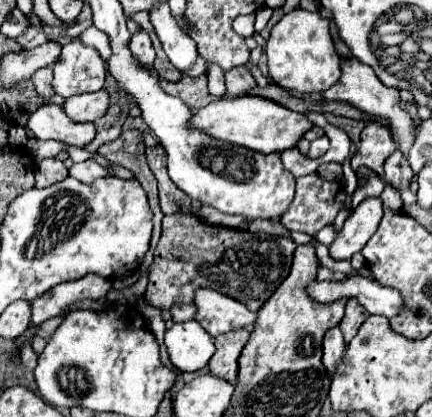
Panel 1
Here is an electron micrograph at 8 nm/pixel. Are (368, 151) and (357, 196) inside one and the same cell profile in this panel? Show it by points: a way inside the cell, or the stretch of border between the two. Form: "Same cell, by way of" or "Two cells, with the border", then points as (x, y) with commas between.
Two cells, with the border (356, 171), (364, 166), (374, 171), (374, 173), (376, 173), (380, 178), (382, 178)

